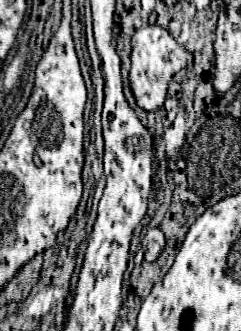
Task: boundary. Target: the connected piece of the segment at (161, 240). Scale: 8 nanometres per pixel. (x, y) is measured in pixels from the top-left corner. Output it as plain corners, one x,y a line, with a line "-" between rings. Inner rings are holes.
150,228
150,230
146,232
144,240
142,240
144,258
146,258
148,262
154,262
154,260
160,256
160,252
162,252
162,248
164,248
165,245
166,239
164,234
162,234
162,230
160,230
160,228

